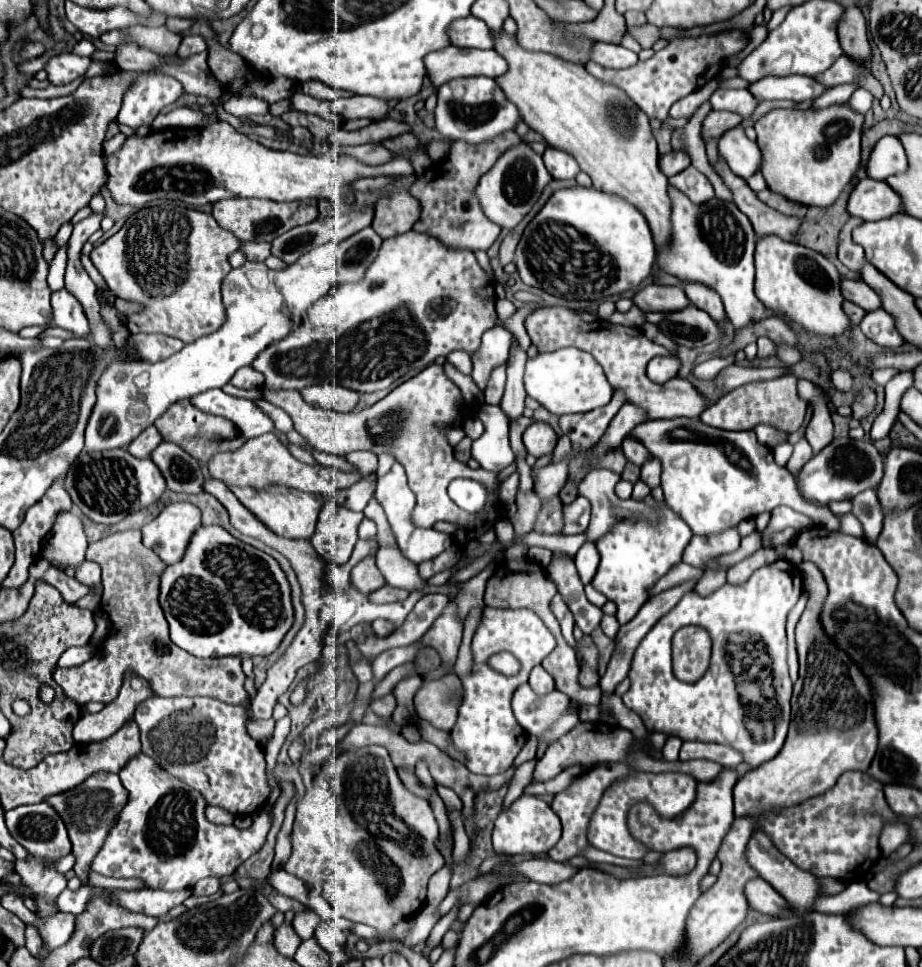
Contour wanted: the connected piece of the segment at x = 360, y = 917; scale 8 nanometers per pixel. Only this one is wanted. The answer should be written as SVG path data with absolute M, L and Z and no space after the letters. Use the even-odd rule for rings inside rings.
M368 745L344 749L316 771L314 779L306 785L304 797L296 803L292 853L284 871L320 889L322 897L340 917L386 933L398 921L414 915L426 901L428 879L444 865L444 857L434 847L436 837L438 823L430 803L402 787L384 747Z

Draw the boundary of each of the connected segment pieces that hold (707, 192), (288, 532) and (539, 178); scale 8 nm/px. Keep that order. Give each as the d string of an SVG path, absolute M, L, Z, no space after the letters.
M692 165L686 167L682 173L674 175L668 179L668 183L678 189L680 193L684 193L692 203L702 205L708 203L714 197L714 187L710 185L710 181L706 179L706 175L702 175L698 169L694 169Z
M232 487L230 491L272 533L288 539L310 539L314 535L318 507L322 507L322 499L318 499L316 495L306 495L302 491L294 491L288 487L268 487L262 491L254 491L252 487Z
M520 143L512 145L508 151L504 151L504 155L500 155L494 167L480 179L476 195L490 221L498 223L504 229L514 229L522 221L522 217L532 209L550 179L552 177L544 167L542 157L534 153L528 143Z

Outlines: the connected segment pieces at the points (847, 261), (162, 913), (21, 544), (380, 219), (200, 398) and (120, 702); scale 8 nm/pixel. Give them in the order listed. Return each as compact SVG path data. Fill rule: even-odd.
M852 217L848 219L846 227L842 229L840 249L838 249L838 259L840 259L840 263L842 263L844 267L848 267L850 271L854 271L854 273L860 273L862 267L864 267L864 263L866 263L866 257L864 257L862 247L858 247L856 243L852 243L852 239L850 239L850 231L852 231L854 227L858 227L858 223L864 223L864 221L852 219Z
M106 889L110 895L118 895L118 903L122 907L130 907L130 911L142 911L146 915L160 919L168 916L169 911L183 904L192 895L191 889L166 892L160 889L142 889L142 891L118 891L118 889Z
M54 481L54 483L50 485L50 489L44 493L44 497L42 497L38 503L34 503L34 505L26 511L26 517L24 517L22 525L12 531L14 545L16 545L16 563L14 563L14 567L10 569L8 577L2 581L2 587L22 587L22 585L28 581L28 567L38 559L38 555L40 555L40 551L42 551L42 541L44 541L44 537L46 537L48 531L52 529L56 517L58 517L60 513L70 511L70 509L72 509L72 501L70 501L68 493L64 491L62 481Z
M396 191L388 197L380 199L374 209L372 229L382 237L394 237L398 233L406 233L418 221L420 203L408 195L408 191Z
M210 389L190 399L196 409L230 419L242 433L244 439L260 437L274 431L274 423L264 415L252 401L226 395L222 389Z
M126 673L120 693L112 703L108 703L96 715L80 717L80 721L74 725L74 731L72 731L74 741L76 743L94 743L94 741L108 739L110 735L114 735L114 731L118 731L118 727L122 727L124 721L132 719L138 703L148 697L152 697L152 693L146 687L132 689L130 673Z

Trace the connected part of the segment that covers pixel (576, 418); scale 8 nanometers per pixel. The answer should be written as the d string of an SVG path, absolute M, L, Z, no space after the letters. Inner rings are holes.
M622 389L614 391L612 401L606 409L594 409L590 413L576 413L576 415L562 415L560 429L572 439L574 449L588 449L600 441L608 423L618 413L622 403L626 401L626 393Z

